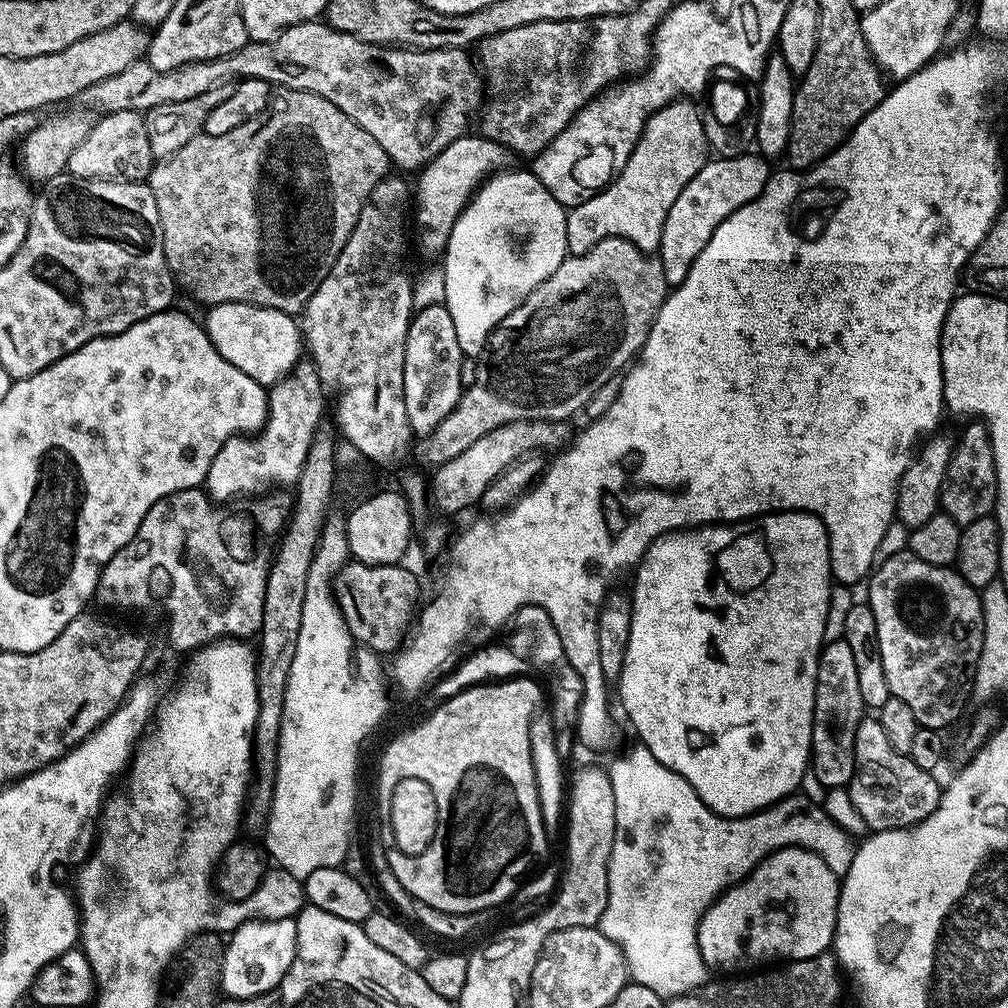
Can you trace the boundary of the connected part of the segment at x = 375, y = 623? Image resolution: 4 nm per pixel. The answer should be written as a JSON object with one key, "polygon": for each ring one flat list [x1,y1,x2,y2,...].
{"polygon":[[352,560,342,566,342,570,336,575,334,581,334,599,350,634,354,634,357,642,377,654,385,654,384,652,392,654,399,649,418,612,416,599,420,596,420,584,416,581,415,574,404,567,403,563,364,564,361,560]]}

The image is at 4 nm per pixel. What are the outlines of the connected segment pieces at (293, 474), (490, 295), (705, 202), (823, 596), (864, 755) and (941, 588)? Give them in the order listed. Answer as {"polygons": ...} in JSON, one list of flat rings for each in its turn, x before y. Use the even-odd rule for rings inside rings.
{"polygons":[[[301,359,300,363,292,369,291,373,284,377,283,380,279,380,277,384,271,385,268,392,268,419,265,420,263,428,259,432,255,433,251,438,245,438,243,435,237,434,231,436,226,443,222,446,222,450,218,450,218,454,214,454,214,462,210,462,210,470,208,471,208,479,206,481,206,491,213,501,220,502,219,500,232,500,228,502,236,502,239,496,248,496,244,498,256,498,261,494,271,493,273,490,288,490,300,481,300,475,302,474,304,463,306,462,306,456,310,454,310,446,314,442,314,434,322,426,320,420,324,416,324,400,326,401,326,393,320,384,320,379,316,373,316,367,312,364,311,359]],[[501,170,488,177,472,194,468,205,450,230,448,245,442,250,445,276,444,304,454,318,454,331,458,334,458,346,462,346,465,357,479,356,488,341,488,336,532,293,562,262,568,259,566,242,566,222,568,212,563,204,552,197,552,193,542,186,542,182,531,170,525,172,508,172]],[[760,154,712,158,702,166,702,170,698,170,698,174,694,174,694,178,690,178,690,182,686,182,682,194,678,194,674,206,670,206,662,226,658,259,668,285,675,286,684,281,694,258,698,258,722,221,730,218,734,210,763,194,770,175,768,164,769,161]],[[773,510,773,511,771,511,771,512,769,512,769,513,767,513,767,514,765,514,765,515,763,515,763,516,753,516,753,517,752,517,752,519,751,519,751,520,742,520,742,521,739,521,739,522,737,522,737,523,735,523,735,524,706,524,706,525,703,525,703,526,701,526,701,527,698,527,698,528,685,528,685,529,683,529,683,530,681,530,681,531,679,531,679,532,668,532,668,533,666,533,666,534,665,534,665,536,659,536,659,538,657,538,657,539,656,539,656,541,655,541,655,542,653,542,653,543,652,543,652,545,651,545,651,546,650,546,650,547,649,547,649,548,648,548,648,549,647,549,647,550,645,550,645,552,644,552,644,556,643,556,643,557,642,557,642,559,641,559,641,560,640,560,640,562,639,562,639,564,637,564,637,565,636,565,636,567,635,567,635,569,634,569,634,575,636,575,636,581,634,581,634,582,633,582,633,584,632,584,632,592,631,592,631,591,630,591,630,599,631,599,631,602,632,602,632,621,631,621,631,622,630,622,630,642,629,642,629,643,628,643,628,645,627,645,627,646,626,646,626,662,625,662,625,663,624,663,624,665,623,665,623,666,622,666,622,674,621,674,621,675,620,675,620,678,619,678,619,681,618,681,618,688,620,688,620,704,621,704,621,706,622,706,622,707,624,707,624,712,625,712,625,714,626,714,626,715,628,715,628,720,629,720,629,722,630,722,630,723,632,723,632,728,633,728,633,730,634,730,634,731,636,731,636,732,637,732,637,734,638,734,638,735,640,735,640,740,639,740,639,743,640,743,640,744,641,744,641,745,643,745,643,747,646,747,646,748,648,748,648,749,649,749,649,750,650,750,650,754,654,754,654,758,655,758,655,759,656,759,656,760,657,760,657,761,658,761,658,762,662,762,662,766,666,766,666,767,667,767,667,768,669,768,669,769,670,769,670,770,674,770,674,774,678,774,678,775,679,775,679,776,681,776,681,777,682,777,682,778,686,778,686,782,690,782,690,786,694,786,694,790,695,790,695,791,696,791,696,793,697,793,697,794,698,794,698,798,702,798,702,802,703,802,703,803,704,803,704,804,705,804,705,806,706,806,706,807,707,807,707,808,709,808,709,810,710,810,710,811,711,811,711,812,717,812,717,814,718,814,718,815,719,815,719,816,726,816,726,817,729,817,729,816,747,816,747,815,749,815,749,814,751,814,751,813,753,813,753,812,755,812,755,811,757,811,757,810,763,810,763,809,766,809,766,808,771,808,771,807,773,807,773,806,775,806,775,804,776,804,776,803,778,803,778,802,779,802,779,801,780,801,780,800,784,800,784,799,785,799,785,798,786,798,786,797,787,797,787,796,791,796,791,795,793,795,793,793,795,793,795,792,796,792,796,791,797,791,797,789,799,789,799,788,796,788,796,787,798,787,798,786,799,786,799,784,800,784,800,783,802,783,802,782,803,782,803,780,804,780,804,776,805,776,805,780,806,780,806,773,807,773,807,772,808,772,808,771,809,771,809,768,810,768,810,757,811,757,811,754,812,754,812,711,813,711,813,710,814,710,814,694,815,694,815,693,816,693,816,675,817,675,817,674,818,674,818,658,819,658,819,657,820,657,820,650,821,650,821,648,823,648,823,647,824,647,824,645,825,645,825,641,824,641,824,636,823,636,823,628,824,628,824,626,825,626,825,624,826,624,826,614,827,614,827,606,828,606,828,603,829,603,829,602,830,602,830,598,831,598,831,596,832,596,832,594,833,594,833,591,834,591,834,577,833,577,833,575,832,575,832,559,831,559,831,558,830,558,830,542,829,542,829,541,828,541,828,531,827,531,827,530,826,530,826,526,825,526,825,525,824,525,824,524,823,524,823,522,821,522,821,520,820,520,820,519,819,519,819,518,818,518,818,517,817,517,817,516,814,516,814,515,812,515,812,513,810,513,810,512,794,512,794,511,791,511,791,510]],[[879,719,861,720,854,734,854,762,856,769,847,789,854,802,854,810,862,814,865,829,885,832,895,828,911,828,934,814,940,801,942,784,935,780,937,777,933,773,918,770,908,755,890,746]],[[911,554,903,555,904,556,892,556,889,560,881,559,879,563,875,565,874,571,867,581,867,584,869,584,866,602,874,614,874,622,878,622,878,650,882,650,882,670,886,670,886,682,892,691,891,696,894,698,902,698,902,702,906,702,906,706,910,706,910,710,914,714,914,718,919,727,948,730,948,727,963,714,964,707,968,704,968,696,970,700,974,692,976,664,980,660,982,646,984,645,984,611,982,610,982,602,980,601,980,592,977,591,977,589,971,588,970,585,960,577,955,567,949,566,943,568,942,566,930,566,930,562,922,562,922,558]]]}

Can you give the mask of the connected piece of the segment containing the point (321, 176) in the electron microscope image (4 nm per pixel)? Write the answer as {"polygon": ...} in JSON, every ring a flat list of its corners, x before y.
{"polygon":[[282,88,273,91,267,106,257,116,250,118,250,122,242,122,242,126,237,126,227,134,197,134,188,139,182,150,167,156,165,160,153,163,146,183,158,206,166,262,172,272,173,281,179,287,181,284,194,299,201,300,204,306,238,302,299,314,303,312,310,294,318,290,322,278,326,278,330,266,334,266,338,254,342,254,342,246,346,246,346,238,350,238,350,230,354,230,366,198,370,198,374,186,378,186,378,182,389,175,389,172,390,161,382,146,378,146,378,142,374,142,374,138,370,138,370,134,366,134,366,130,358,126,358,122,342,114,342,110,334,106,334,102,326,102,326,98,318,98,318,94]]}

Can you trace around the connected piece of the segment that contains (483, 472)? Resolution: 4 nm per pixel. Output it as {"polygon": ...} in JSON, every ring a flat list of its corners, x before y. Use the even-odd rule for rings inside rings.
{"polygon":[[519,420,506,426,498,426,498,430,490,430,490,434,482,434,478,442,473,442,468,449,462,450,458,458,450,458,450,462,439,465,435,469,436,477,430,480,430,496,444,512,460,512,472,503,483,501,484,492,489,484,493,484,508,468,523,456,535,453,536,448,552,448,559,450,569,443,569,425,555,420]]}

